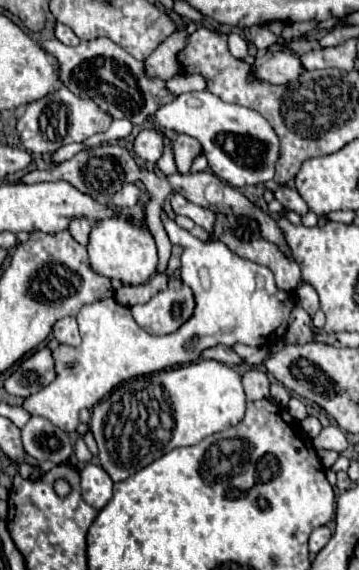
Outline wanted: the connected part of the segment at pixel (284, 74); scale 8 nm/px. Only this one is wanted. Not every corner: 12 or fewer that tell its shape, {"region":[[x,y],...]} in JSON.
{"region":[[268,50],[252,72],[288,84],[304,72],[294,52]]}

